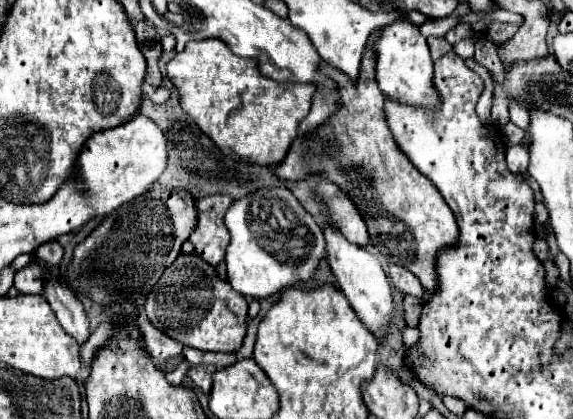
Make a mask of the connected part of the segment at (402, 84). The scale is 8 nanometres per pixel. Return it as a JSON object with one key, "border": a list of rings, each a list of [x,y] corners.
{"border":[[[402,21],[384,27],[380,39],[374,43],[374,49],[378,55],[376,81],[388,99],[402,105],[430,109],[436,109],[440,105],[440,95],[434,89],[434,61],[430,57],[426,39],[420,35],[416,25]]]}

